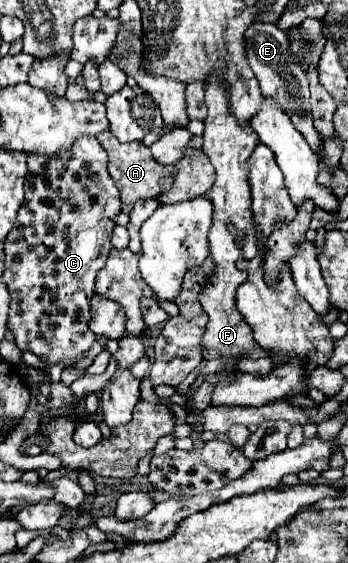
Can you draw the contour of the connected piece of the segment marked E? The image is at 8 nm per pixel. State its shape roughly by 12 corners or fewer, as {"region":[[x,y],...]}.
{"region":[[251,24],[247,64],[263,96],[317,152],[307,74],[277,24]]}

